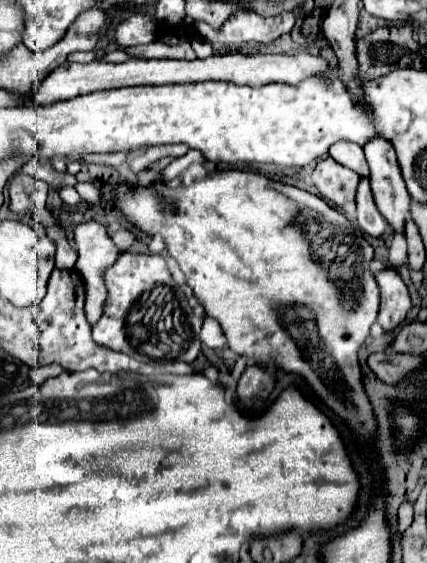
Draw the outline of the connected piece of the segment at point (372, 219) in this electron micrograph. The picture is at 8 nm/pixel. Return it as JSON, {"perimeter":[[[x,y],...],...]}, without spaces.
{"perimeter":[[[362,177],[358,183],[358,195],[356,195],[356,213],[358,213],[358,225],[360,229],[370,235],[370,237],[380,237],[384,235],[386,229],[386,219],[380,215],[374,199],[372,199],[372,191],[370,191],[370,183],[368,177]]]}

